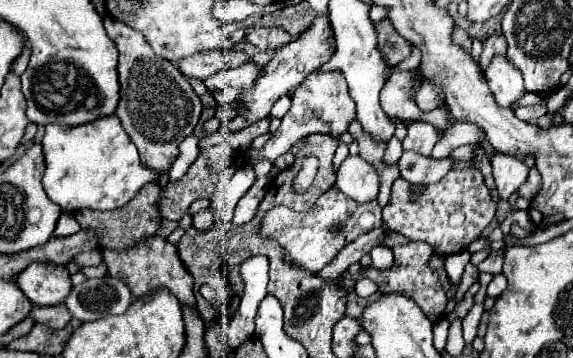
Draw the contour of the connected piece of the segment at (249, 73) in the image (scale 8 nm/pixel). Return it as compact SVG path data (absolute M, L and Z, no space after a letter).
M248 61L242 67L226 71L226 83L230 87L236 87L242 91L242 89L246 89L246 85L254 85L254 79L258 77L260 71L262 71L262 67L258 67L254 61Z

